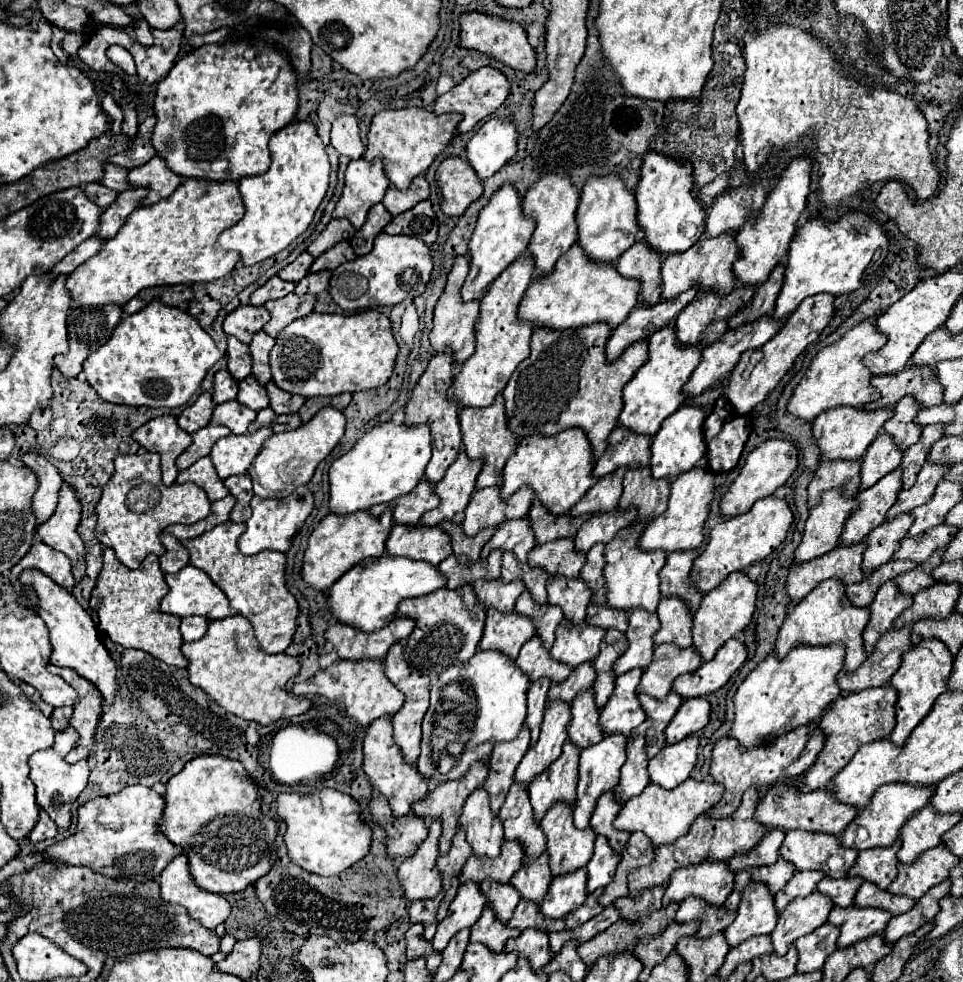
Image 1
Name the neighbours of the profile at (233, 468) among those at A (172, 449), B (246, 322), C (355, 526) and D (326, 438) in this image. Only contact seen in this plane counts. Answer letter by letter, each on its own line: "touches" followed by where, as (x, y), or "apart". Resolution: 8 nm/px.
A: apart
B: apart
C: apart
D: touches (258, 452)

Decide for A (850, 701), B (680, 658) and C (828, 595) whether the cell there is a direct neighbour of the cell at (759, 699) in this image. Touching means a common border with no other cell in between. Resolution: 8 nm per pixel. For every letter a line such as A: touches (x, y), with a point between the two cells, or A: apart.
A: touches (829, 706)
B: apart
C: touches (815, 645)

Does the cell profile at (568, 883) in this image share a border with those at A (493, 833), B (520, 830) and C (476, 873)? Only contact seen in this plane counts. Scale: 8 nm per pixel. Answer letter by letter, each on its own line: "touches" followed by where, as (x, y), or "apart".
A: apart
B: apart
C: apart

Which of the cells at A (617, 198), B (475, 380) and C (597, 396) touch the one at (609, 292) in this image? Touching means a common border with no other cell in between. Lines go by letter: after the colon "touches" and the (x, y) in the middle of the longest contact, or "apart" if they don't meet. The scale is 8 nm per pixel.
A: touches (591, 258)
B: touches (519, 305)
C: touches (575, 327)

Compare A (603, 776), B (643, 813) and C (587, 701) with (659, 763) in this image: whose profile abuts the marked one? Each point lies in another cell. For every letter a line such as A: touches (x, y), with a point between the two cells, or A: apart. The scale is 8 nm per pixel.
A: apart
B: touches (668, 788)
C: apart

